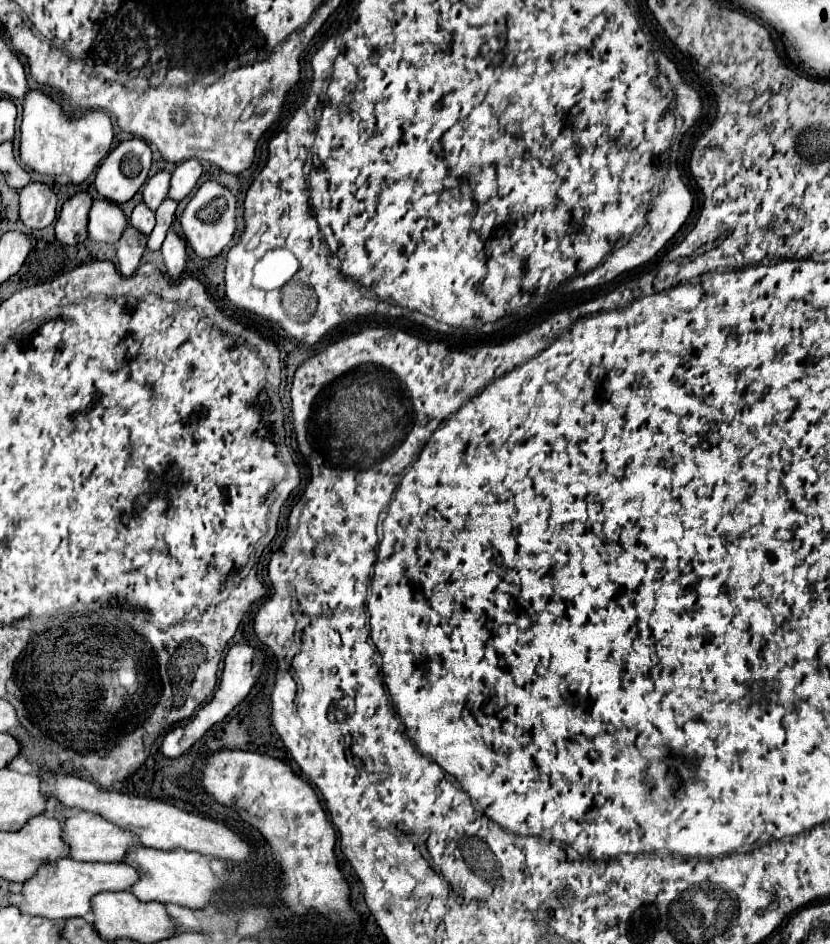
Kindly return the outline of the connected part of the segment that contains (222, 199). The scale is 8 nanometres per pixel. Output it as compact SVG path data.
M205 181L191 197L179 219L189 247L193 247L193 251L203 259L219 255L235 235L235 211L235 197L231 195L231 191L217 181Z

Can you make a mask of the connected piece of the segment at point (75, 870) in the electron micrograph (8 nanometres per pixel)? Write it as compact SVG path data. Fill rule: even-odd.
M71 857L57 859L57 863L45 863L37 869L37 873L23 883L21 895L23 903L19 905L21 913L25 915L41 915L47 919L69 919L69 917L89 917L91 915L91 897L103 891L125 891L131 889L131 885L137 881L137 871L125 863L81 863Z

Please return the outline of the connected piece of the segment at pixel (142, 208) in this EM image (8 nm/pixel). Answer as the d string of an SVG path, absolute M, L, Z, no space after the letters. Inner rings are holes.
M139 203L139 205L133 209L129 223L131 223L137 231L141 231L143 235L149 235L149 233L153 231L153 227L155 227L155 213L153 213L145 203Z

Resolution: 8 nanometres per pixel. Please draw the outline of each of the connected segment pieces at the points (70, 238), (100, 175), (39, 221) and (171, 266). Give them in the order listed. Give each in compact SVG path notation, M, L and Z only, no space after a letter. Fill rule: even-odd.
M81 191L69 197L55 221L55 235L61 245L79 245L87 239L87 217L93 199L89 193Z
M141 139L119 143L101 163L95 177L97 193L113 203L129 201L147 181L151 149Z
M29 183L21 189L21 221L27 229L43 229L57 215L57 195L45 183Z
M169 231L163 245L161 245L163 261L167 267L167 275L171 279L179 279L181 271L185 269L185 259L187 259L187 243L183 237L179 237L175 231Z

